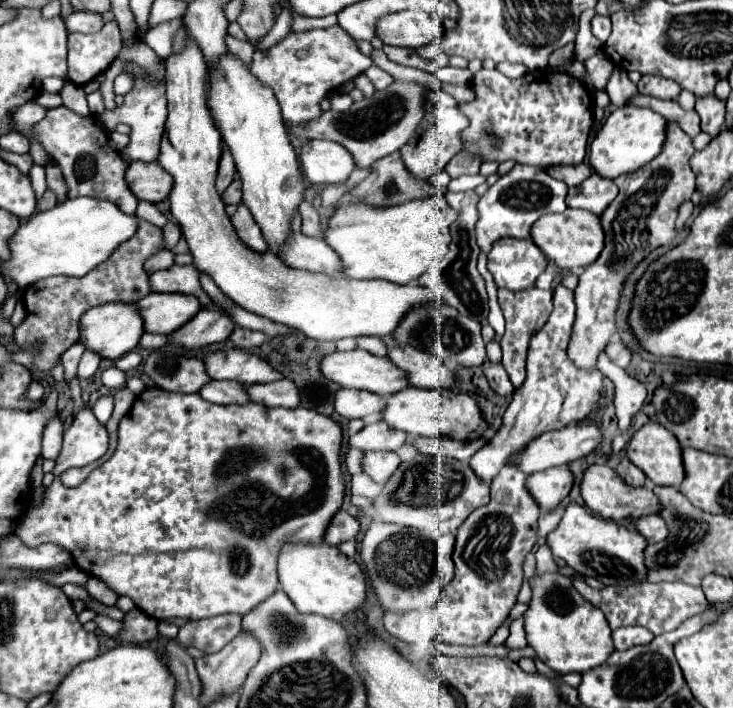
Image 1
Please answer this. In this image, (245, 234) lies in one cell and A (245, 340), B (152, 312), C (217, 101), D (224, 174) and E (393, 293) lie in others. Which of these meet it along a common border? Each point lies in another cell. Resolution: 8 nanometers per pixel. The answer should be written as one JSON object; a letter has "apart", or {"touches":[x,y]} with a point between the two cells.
{"A":"apart","B":"apart","C":{"touches":[257,224]},"D":"apart","E":{"touches":[244,241]}}

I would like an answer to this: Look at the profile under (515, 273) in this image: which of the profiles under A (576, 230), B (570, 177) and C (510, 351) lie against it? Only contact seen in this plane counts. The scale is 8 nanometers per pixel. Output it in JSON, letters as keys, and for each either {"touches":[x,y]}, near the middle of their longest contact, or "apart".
{"A":{"touches":[540,250]},"B":"apart","C":{"touches":[515,290]}}

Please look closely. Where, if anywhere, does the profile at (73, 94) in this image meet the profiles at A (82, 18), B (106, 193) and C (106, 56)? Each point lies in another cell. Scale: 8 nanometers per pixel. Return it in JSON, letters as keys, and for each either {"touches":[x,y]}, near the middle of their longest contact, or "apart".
{"A":"apart","B":{"touches":[75,112]},"C":{"touches":[75,83]}}

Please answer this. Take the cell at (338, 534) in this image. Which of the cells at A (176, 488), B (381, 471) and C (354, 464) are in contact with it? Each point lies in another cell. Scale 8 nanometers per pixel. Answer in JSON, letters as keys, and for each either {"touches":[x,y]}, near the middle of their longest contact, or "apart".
{"A":{"touches":[329,524]},"B":"apart","C":"apart"}

